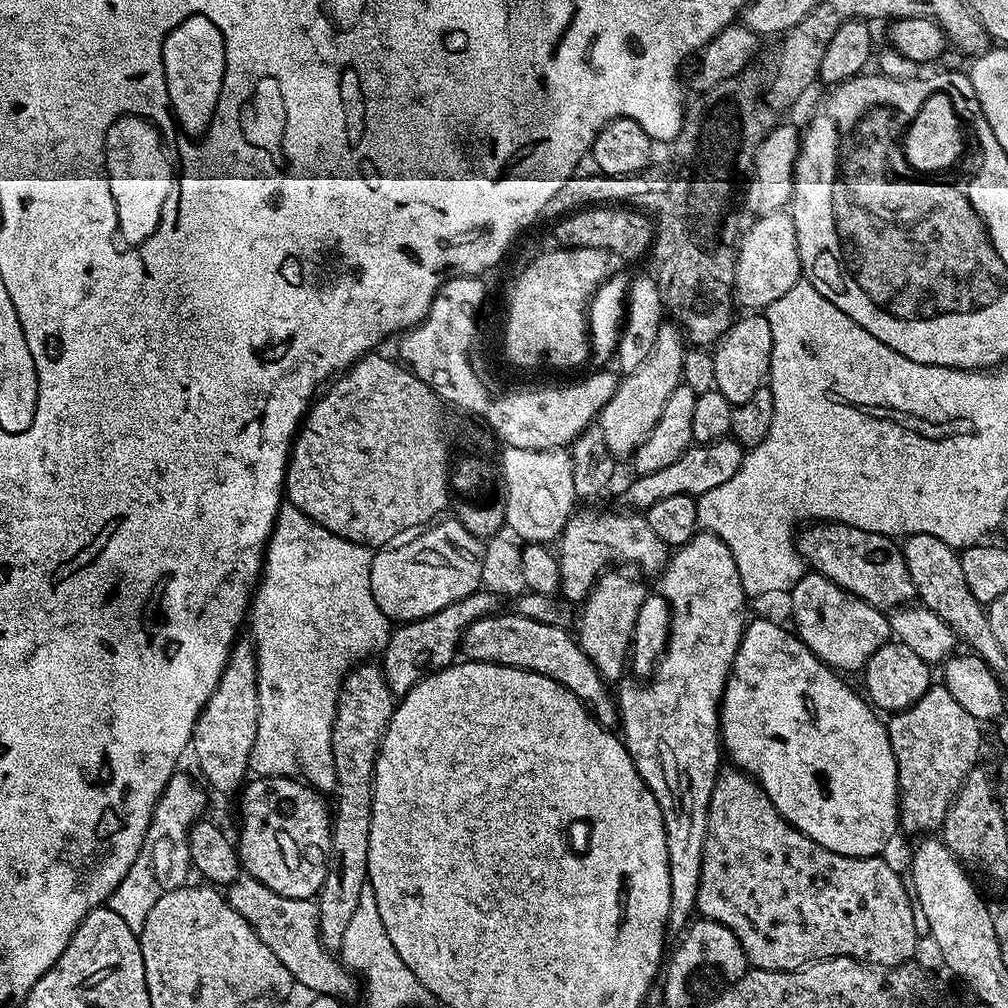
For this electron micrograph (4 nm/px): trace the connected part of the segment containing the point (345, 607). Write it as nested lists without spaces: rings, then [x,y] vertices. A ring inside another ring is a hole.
[[[287,502],[281,504],[280,513],[276,516],[276,525],[272,536],[268,540],[268,547],[264,553],[264,571],[260,583],[250,605],[252,624],[251,635],[254,637],[254,651],[256,653],[256,689],[258,690],[258,734],[254,738],[250,768],[256,776],[291,776],[299,778],[312,785],[317,792],[328,794],[333,791],[334,754],[332,753],[332,731],[334,730],[334,714],[336,713],[336,699],[345,676],[351,668],[367,661],[375,654],[383,653],[388,645],[390,635],[390,621],[382,610],[378,610],[378,602],[374,602],[374,594],[370,590],[370,566],[372,565],[373,549],[366,544],[355,544],[314,522],[298,506]]]

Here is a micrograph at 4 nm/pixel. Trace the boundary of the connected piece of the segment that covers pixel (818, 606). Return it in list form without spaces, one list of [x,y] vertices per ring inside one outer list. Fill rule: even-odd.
[[[805,571],[804,577],[793,586],[790,599],[792,620],[796,623],[794,631],[800,641],[821,662],[841,673],[863,669],[874,650],[889,643],[892,636],[889,617],[881,609],[870,606],[862,598],[830,582],[821,572]]]

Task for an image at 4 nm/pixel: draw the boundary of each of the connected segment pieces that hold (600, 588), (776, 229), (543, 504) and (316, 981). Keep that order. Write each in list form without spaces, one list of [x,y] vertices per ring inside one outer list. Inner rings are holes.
[[[608,570],[596,581],[592,593],[583,601],[578,612],[578,639],[581,650],[594,662],[600,675],[609,682],[616,682],[625,675],[626,661],[630,656],[639,608],[646,589],[624,570]]]
[[[791,211],[762,212],[749,226],[736,248],[736,286],[734,300],[744,310],[766,310],[790,286],[801,283],[802,269],[798,254],[798,234],[794,230]]]
[[[505,447],[504,453],[498,459],[498,471],[504,485],[506,498],[506,518],[504,519],[507,531],[513,532],[520,542],[529,544],[551,545],[563,532],[566,522],[578,504],[578,497],[574,494],[574,466],[572,453],[568,448],[551,448],[550,450],[518,450]]]
[[[241,878],[234,881],[233,884],[227,885],[226,895],[228,904],[234,906],[234,910],[238,910],[238,914],[242,914],[242,918],[246,918],[246,922],[250,922],[250,926],[258,934],[258,938],[262,938],[262,942],[266,942],[266,946],[270,946],[270,950],[276,955],[278,962],[282,962],[282,966],[286,966],[286,970],[290,970],[293,981],[299,987],[301,984],[302,987],[309,988],[309,993],[322,996],[345,998],[344,996],[352,996],[355,992],[357,995],[357,977],[349,972],[343,963],[320,941],[315,899],[282,898],[282,894],[274,894],[266,886],[262,886],[262,882],[251,878]]]

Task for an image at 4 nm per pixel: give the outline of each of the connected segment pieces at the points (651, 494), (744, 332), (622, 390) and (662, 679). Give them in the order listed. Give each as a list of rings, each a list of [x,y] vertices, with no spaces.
[[[731,438],[715,440],[709,444],[693,443],[692,447],[684,451],[682,458],[678,458],[678,462],[670,462],[670,466],[665,466],[662,470],[654,470],[654,474],[637,475],[636,480],[630,481],[624,492],[624,500],[629,504],[627,507],[632,510],[646,510],[654,506],[654,502],[671,498],[673,494],[698,498],[706,494],[706,490],[714,490],[717,486],[722,486],[722,482],[730,482],[738,466],[742,466],[745,451],[737,440]]]
[[[744,314],[744,317],[733,319],[731,326],[724,331],[712,352],[714,358],[714,382],[715,391],[722,394],[734,406],[747,402],[748,399],[762,387],[768,380],[768,371],[772,361],[772,335],[770,334],[770,322],[764,314]]]
[[[665,322],[658,330],[658,342],[654,342],[654,350],[646,354],[646,362],[642,362],[638,370],[627,373],[617,383],[610,402],[606,402],[598,417],[602,438],[606,438],[606,446],[610,446],[612,456],[631,457],[650,434],[658,418],[662,418],[662,410],[666,410],[666,402],[670,402],[670,394],[674,394],[676,387],[683,381],[682,358],[685,351],[686,340],[681,329],[675,323]]]
[[[703,530],[697,531],[690,542],[686,542],[669,555],[668,563],[664,565],[658,579],[658,592],[664,596],[672,613],[667,648],[663,656],[656,661],[655,671],[643,682],[632,678],[619,681],[618,707],[619,727],[624,728],[624,747],[628,749],[638,774],[646,782],[662,810],[670,866],[668,928],[674,930],[680,927],[683,929],[689,923],[688,915],[696,912],[704,839],[708,833],[710,794],[714,790],[716,774],[722,767],[720,705],[746,627],[746,597],[742,582],[738,578],[734,554],[730,554],[730,546],[726,546],[726,542],[722,542],[722,538],[718,538],[714,533]]]

